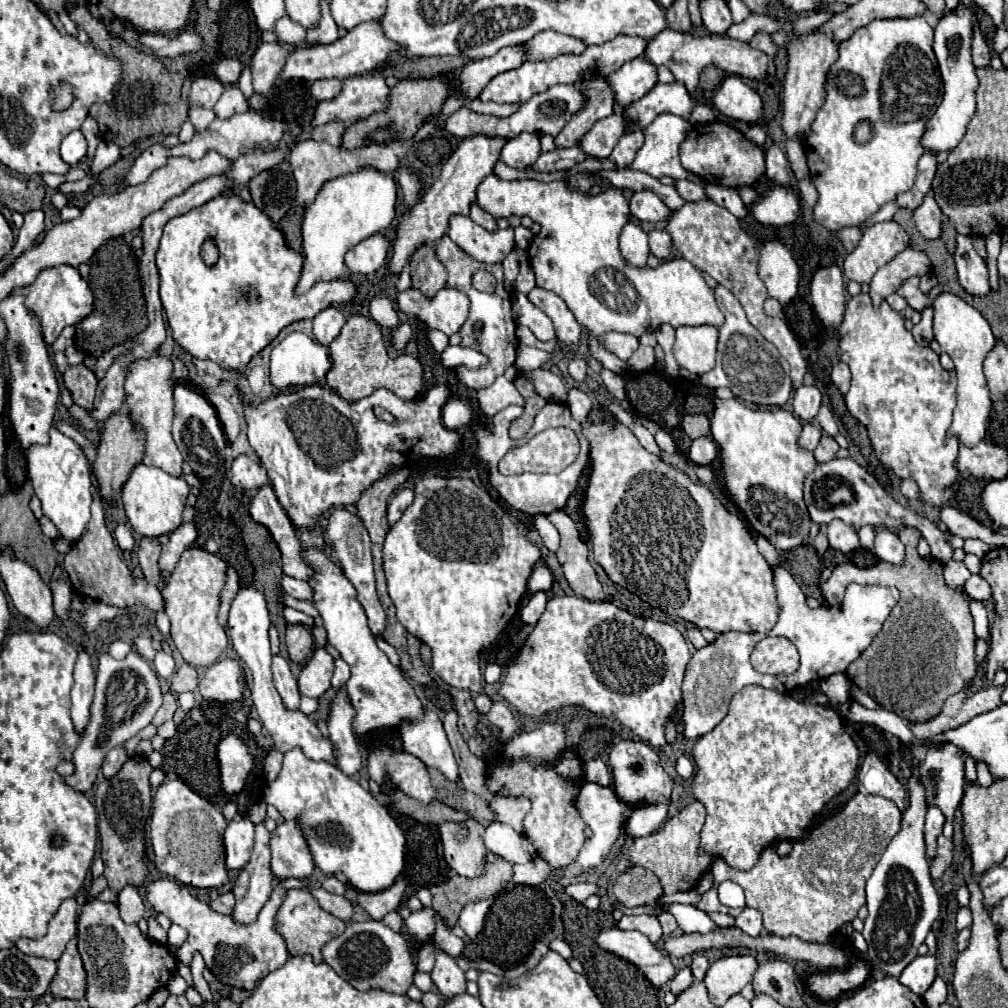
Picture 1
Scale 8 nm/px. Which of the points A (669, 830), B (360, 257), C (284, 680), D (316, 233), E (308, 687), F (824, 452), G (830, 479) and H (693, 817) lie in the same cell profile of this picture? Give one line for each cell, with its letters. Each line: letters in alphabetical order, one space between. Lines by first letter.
A H
B
C
D
E
F
G

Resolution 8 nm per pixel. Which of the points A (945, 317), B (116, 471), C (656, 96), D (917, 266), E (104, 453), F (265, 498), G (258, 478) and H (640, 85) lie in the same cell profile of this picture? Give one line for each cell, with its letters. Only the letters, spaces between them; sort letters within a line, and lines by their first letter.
A
B E
C
D
F
G
H

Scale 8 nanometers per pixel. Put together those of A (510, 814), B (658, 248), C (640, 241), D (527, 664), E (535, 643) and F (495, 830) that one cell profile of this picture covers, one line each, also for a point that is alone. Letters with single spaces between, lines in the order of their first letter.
A
B
C
D E
F

